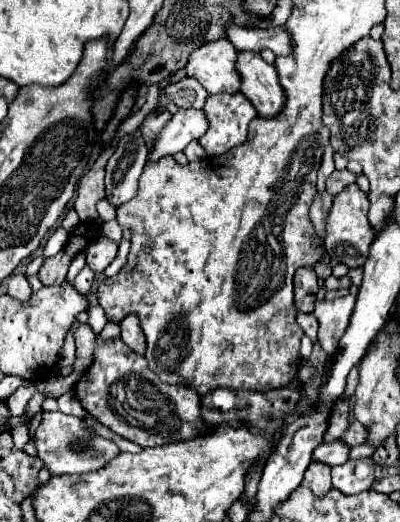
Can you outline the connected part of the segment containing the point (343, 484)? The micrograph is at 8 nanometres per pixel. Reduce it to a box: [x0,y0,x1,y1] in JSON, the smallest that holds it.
[332,458,376,494]

